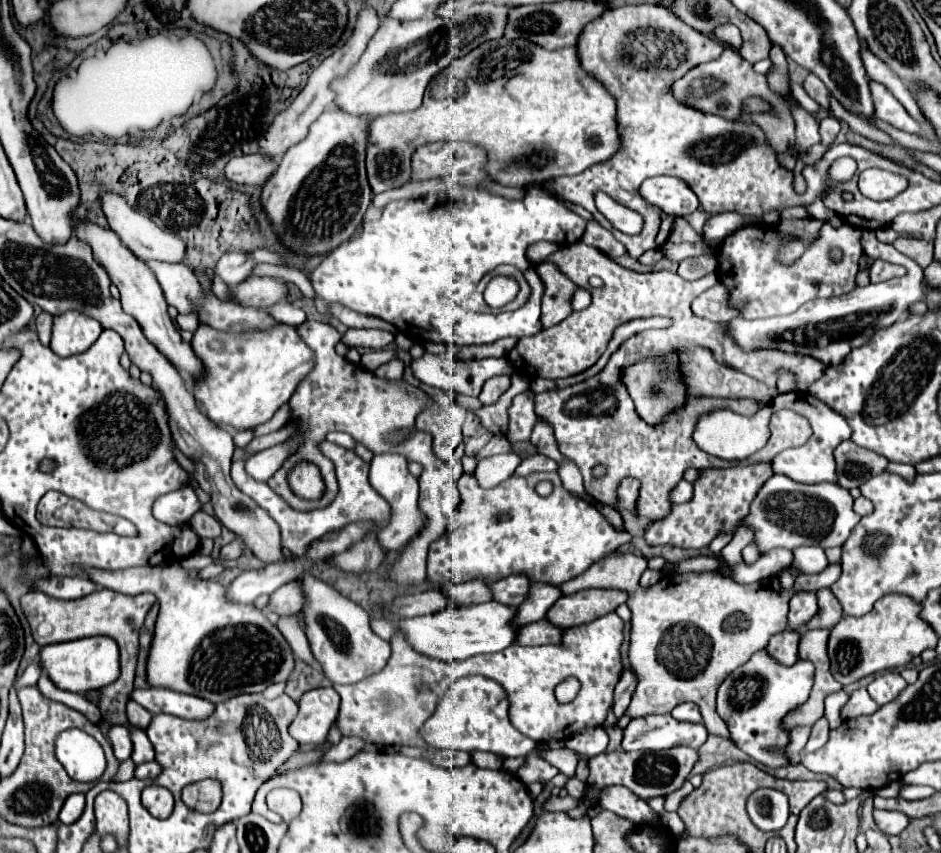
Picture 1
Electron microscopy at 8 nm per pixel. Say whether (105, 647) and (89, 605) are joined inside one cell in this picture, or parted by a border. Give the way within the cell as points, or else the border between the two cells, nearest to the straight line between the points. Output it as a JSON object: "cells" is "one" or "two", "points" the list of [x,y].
{"cells":"two","points":[[42,647],[48,644],[79,640],[80,638],[92,636],[109,636],[112,640],[115,640],[120,651],[120,675],[117,680],[98,690]]}

